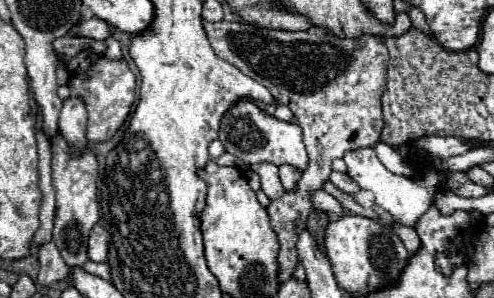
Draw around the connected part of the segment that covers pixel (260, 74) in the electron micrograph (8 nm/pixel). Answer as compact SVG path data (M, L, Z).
M202 20L202 26L216 56L264 84L280 104L292 110L304 130L310 164L296 188L284 192L282 198L272 200L268 206L272 228L282 246L278 254L280 282L286 282L298 262L298 234L306 228L308 214L312 212L310 196L328 182L332 160L342 158L348 150L374 146L380 140L384 128L380 98L388 80L388 48L378 36L362 36L358 40L336 38L324 28L284 32L226 20L216 24Z

